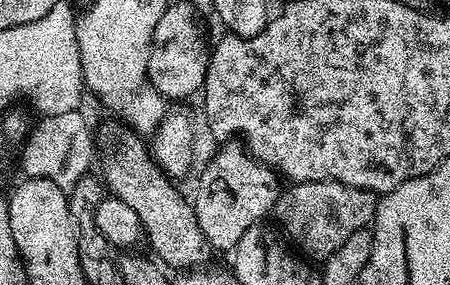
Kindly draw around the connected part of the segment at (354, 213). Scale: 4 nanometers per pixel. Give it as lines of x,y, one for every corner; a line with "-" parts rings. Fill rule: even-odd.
300,181
287,188
280,192
273,217
287,232
286,240
292,246
295,244
294,248
304,258
316,257
319,263
326,261
337,247
341,247
341,243
345,243
345,239
349,239
349,235
353,235
353,231
361,231
374,222
377,197
367,189
349,187
336,181

